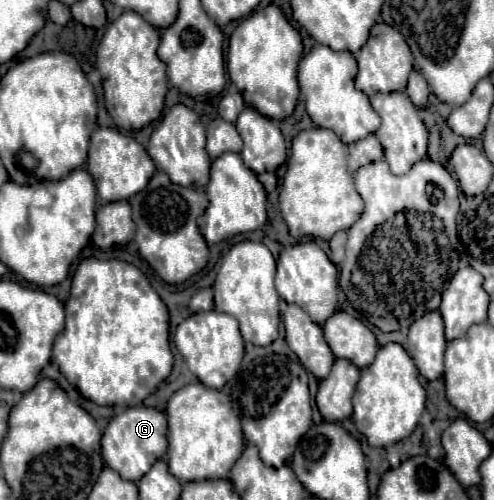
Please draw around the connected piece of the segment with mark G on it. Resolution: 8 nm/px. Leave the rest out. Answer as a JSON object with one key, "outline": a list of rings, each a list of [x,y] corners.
{"outline":[[[134,406],[114,416],[102,434],[104,464],[116,470],[126,480],[138,480],[166,452],[166,416],[156,408]]]}

